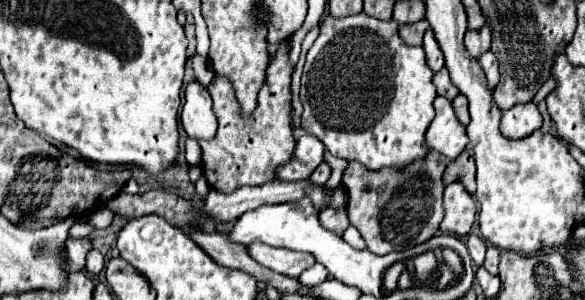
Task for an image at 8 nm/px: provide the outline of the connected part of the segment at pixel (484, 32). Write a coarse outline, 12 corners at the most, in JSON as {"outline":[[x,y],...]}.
{"outline":[[488,27],[466,31],[466,49],[480,57],[490,49]]}

